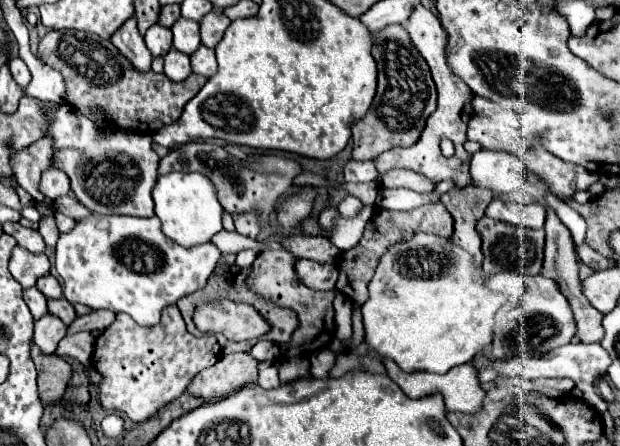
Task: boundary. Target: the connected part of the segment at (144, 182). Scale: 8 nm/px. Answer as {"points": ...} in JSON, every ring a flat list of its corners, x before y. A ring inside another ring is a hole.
{"points":[[62,106,56,112,56,120,48,128,48,134,56,140,58,160,54,168,64,168,64,172,68,172,72,180,72,192,90,212,144,218,150,218,154,214,150,192,156,184,160,158,150,146,150,134,116,130,116,134,100,138,94,122,68,106]]}

